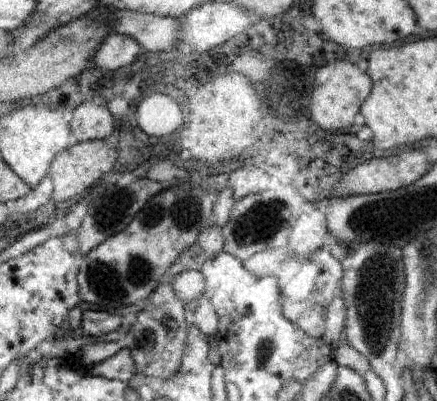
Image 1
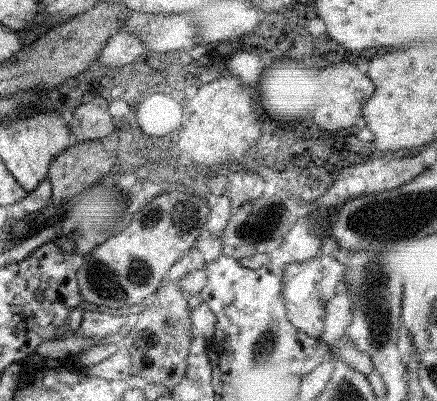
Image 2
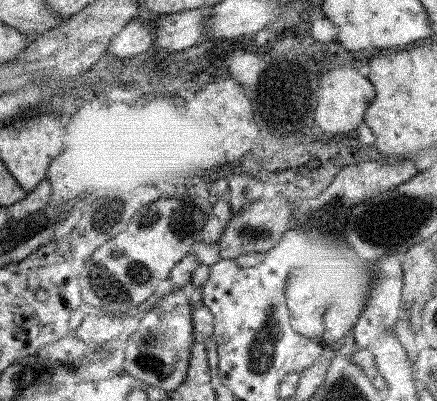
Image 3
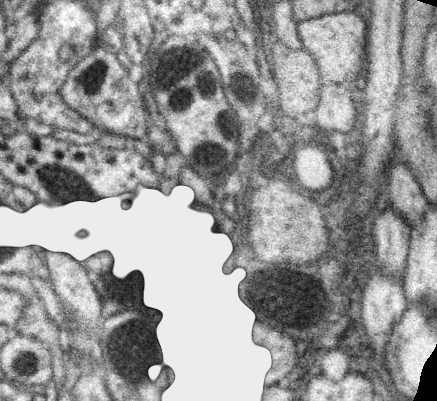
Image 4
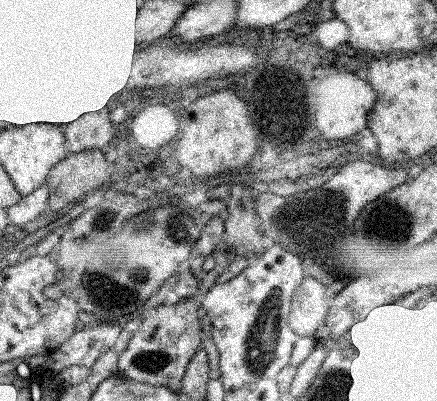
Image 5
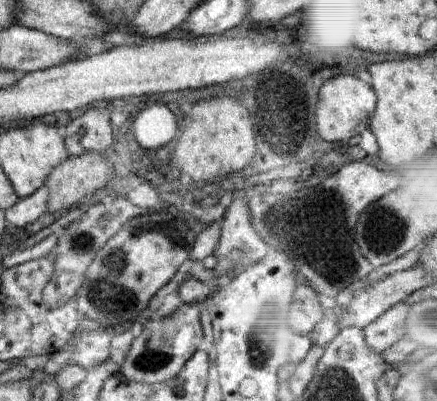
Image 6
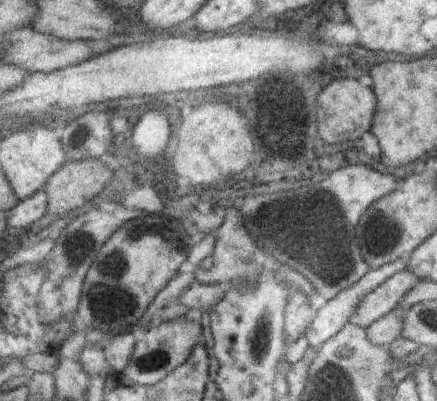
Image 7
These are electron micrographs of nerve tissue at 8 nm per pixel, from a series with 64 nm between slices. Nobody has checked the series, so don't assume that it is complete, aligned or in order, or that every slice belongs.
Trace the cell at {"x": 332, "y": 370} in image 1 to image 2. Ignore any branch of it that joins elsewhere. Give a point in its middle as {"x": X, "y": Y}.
{"x": 340, "y": 309}

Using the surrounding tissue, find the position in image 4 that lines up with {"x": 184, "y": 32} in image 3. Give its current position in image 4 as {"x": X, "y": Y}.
{"x": 388, "y": 231}

